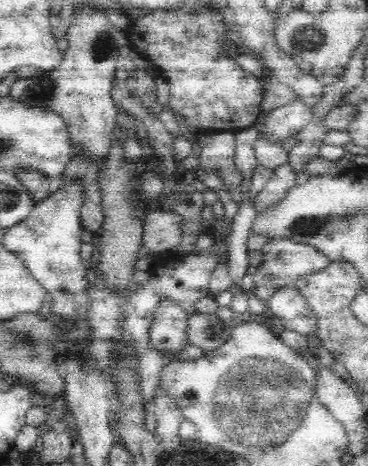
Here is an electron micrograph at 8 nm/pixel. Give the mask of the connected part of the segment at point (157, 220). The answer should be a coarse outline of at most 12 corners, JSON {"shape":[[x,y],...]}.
{"shape":[[170,210],[146,213],[143,245],[154,255],[182,242],[185,222]]}

